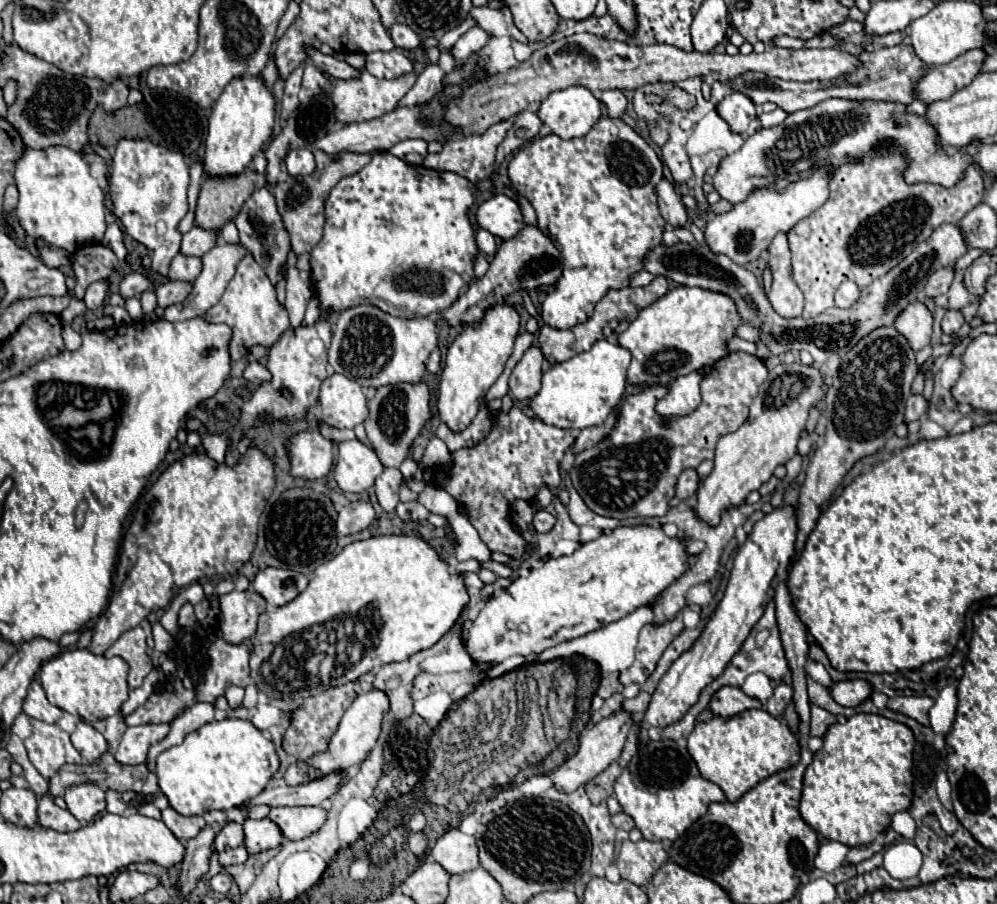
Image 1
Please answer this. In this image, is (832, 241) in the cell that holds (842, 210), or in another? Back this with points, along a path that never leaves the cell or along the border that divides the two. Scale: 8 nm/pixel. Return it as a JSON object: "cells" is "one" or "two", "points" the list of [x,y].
{"cells":"one","points":[[831,234]]}

